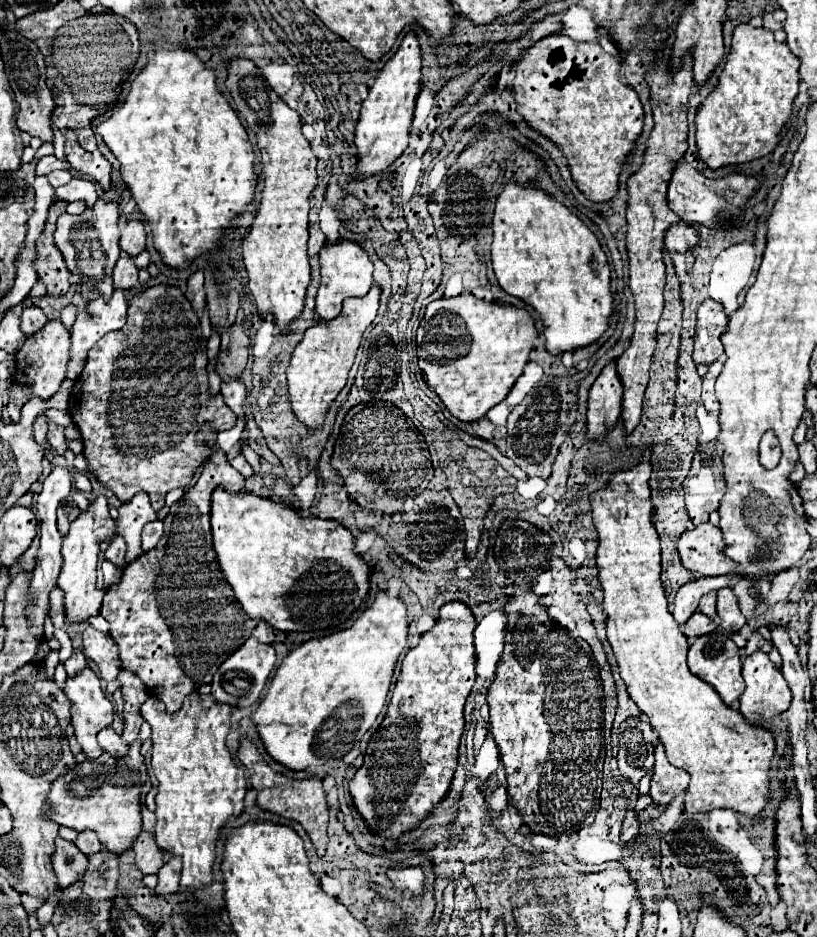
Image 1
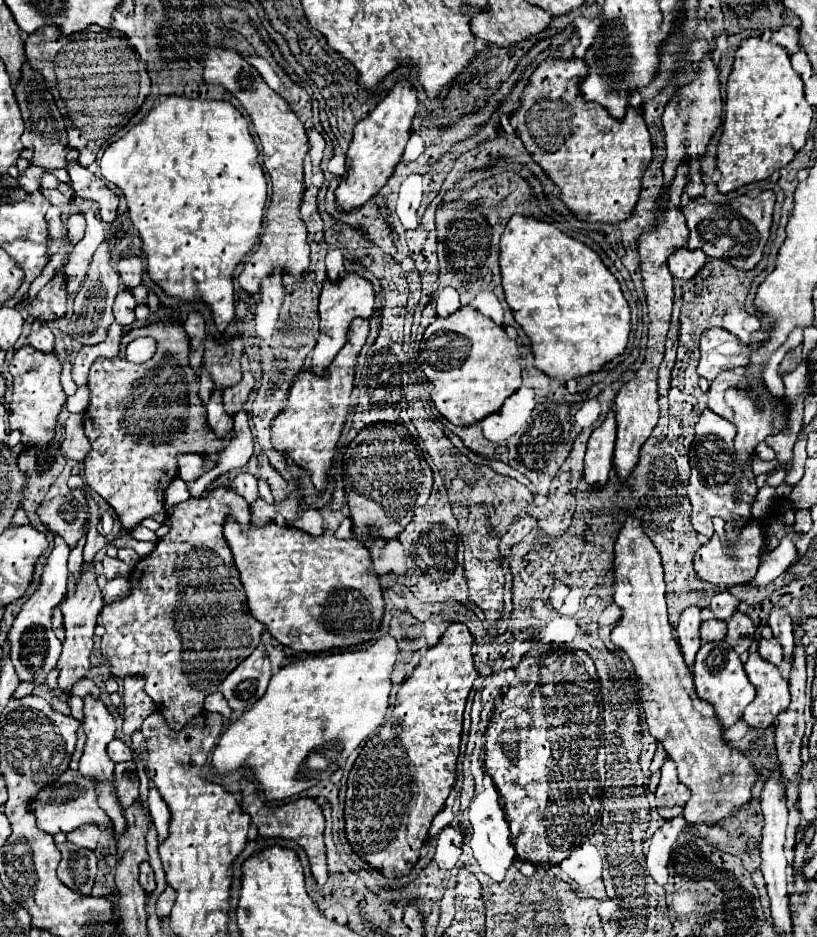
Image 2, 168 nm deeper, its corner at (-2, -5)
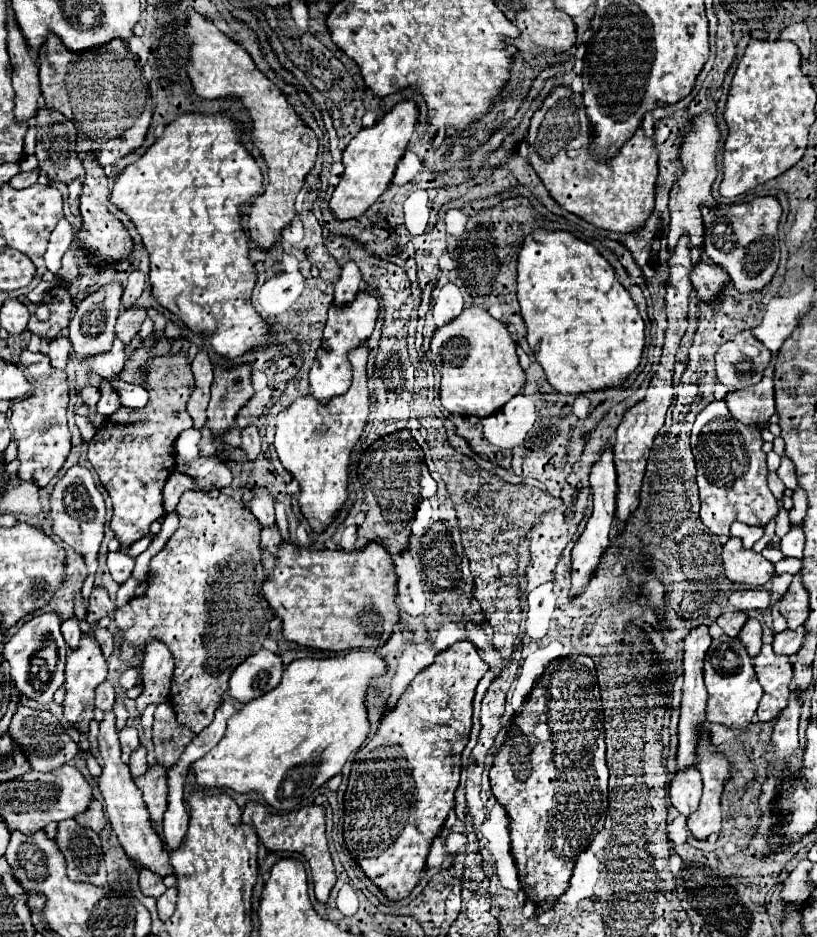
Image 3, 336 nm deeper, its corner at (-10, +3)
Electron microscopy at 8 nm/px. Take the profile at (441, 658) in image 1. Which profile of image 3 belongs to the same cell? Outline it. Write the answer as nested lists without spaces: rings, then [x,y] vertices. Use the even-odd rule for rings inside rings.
[[[456,642],[450,648],[442,650],[436,660],[424,668],[406,688],[406,692],[400,696],[398,704],[382,718],[380,728],[376,732],[376,736],[358,750],[358,754],[354,756],[354,764],[352,764],[352,772],[350,772],[350,782],[348,782],[348,790],[344,796],[344,842],[348,846],[348,850],[352,852],[352,858],[356,858],[358,866],[364,870],[364,874],[368,878],[372,878],[372,882],[390,898],[390,900],[402,900],[406,898],[412,888],[418,884],[420,874],[426,866],[426,856],[430,852],[430,844],[434,840],[434,836],[438,834],[438,830],[442,828],[442,824],[446,822],[448,812],[454,808],[454,792],[458,788],[458,780],[460,780],[460,754],[468,742],[470,736],[470,726],[472,726],[472,698],[474,698],[474,690],[478,680],[486,674],[488,664],[478,656],[478,650],[472,642]]]

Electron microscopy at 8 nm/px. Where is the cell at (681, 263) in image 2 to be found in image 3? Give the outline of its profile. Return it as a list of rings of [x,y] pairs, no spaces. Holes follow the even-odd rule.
[[[704,258],[692,266],[692,286],[700,300],[712,302],[718,296],[718,290],[722,288],[722,284],[726,284],[728,280],[730,280],[728,274],[724,274],[724,270],[720,270],[720,266],[716,266]]]

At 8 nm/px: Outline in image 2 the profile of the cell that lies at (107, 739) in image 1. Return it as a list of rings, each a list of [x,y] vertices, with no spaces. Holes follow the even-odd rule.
[[[114,738],[110,744],[108,744],[108,756],[112,758],[112,762],[126,762],[126,760],[132,760],[132,748],[126,746],[120,738]]]

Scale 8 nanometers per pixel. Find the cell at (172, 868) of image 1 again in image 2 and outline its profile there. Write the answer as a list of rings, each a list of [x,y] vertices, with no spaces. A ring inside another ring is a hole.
[[[166,888],[166,890],[158,896],[158,900],[156,900],[156,916],[158,916],[160,920],[170,914],[170,910],[172,910],[172,906],[174,906],[174,896],[176,896],[176,892],[174,892],[172,888]]]

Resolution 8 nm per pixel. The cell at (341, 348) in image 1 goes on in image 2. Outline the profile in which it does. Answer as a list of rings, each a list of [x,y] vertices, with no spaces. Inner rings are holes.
[[[356,318],[348,332],[348,344],[338,352],[324,380],[302,370],[290,388],[290,396],[284,402],[282,412],[272,420],[272,448],[282,456],[290,458],[296,466],[304,468],[320,494],[326,490],[326,474],[332,466],[334,450],[346,422],[346,412],[352,404],[350,394],[354,386],[354,366],[368,332],[370,322]]]

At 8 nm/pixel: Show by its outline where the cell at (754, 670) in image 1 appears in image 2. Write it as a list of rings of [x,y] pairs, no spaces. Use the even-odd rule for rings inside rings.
[[[752,652],[748,656],[744,670],[748,674],[748,680],[756,688],[754,702],[744,710],[744,722],[752,728],[768,728],[772,726],[776,716],[788,708],[788,680],[782,678],[780,670],[774,664],[760,658],[758,652]]]

